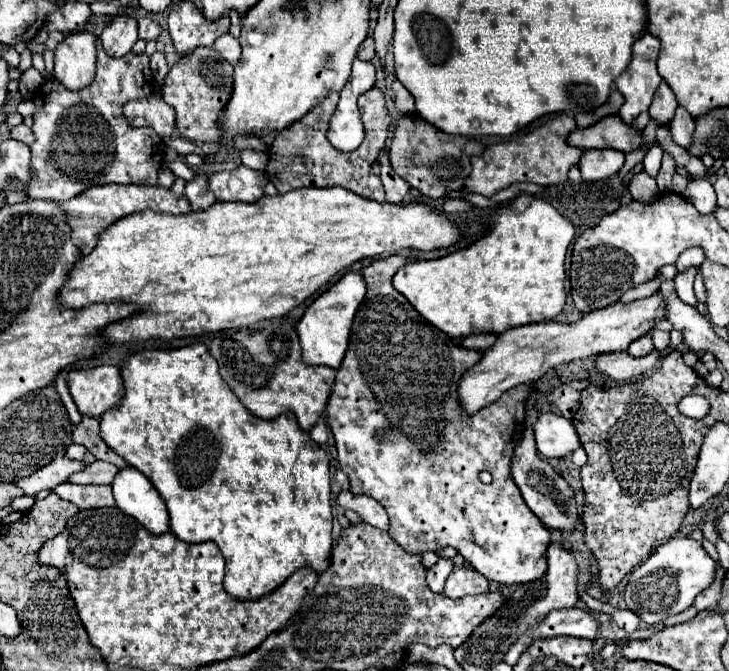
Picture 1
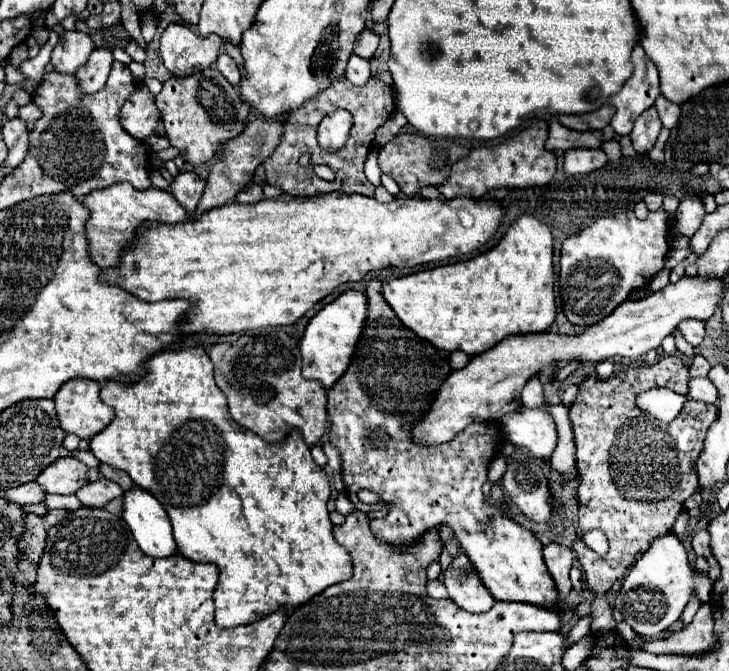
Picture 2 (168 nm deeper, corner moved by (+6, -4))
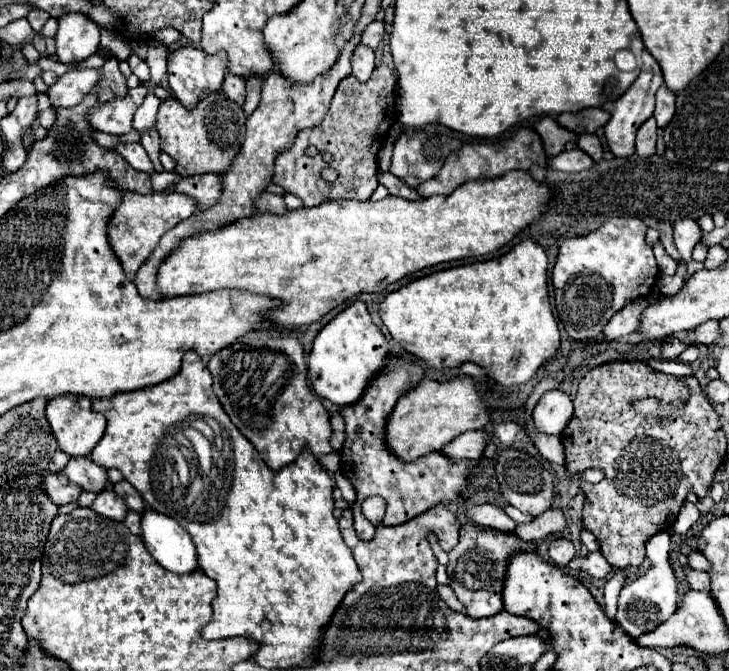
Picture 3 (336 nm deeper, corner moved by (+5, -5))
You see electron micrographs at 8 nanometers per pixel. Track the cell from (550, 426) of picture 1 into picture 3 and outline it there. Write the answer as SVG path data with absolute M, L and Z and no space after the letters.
M562 390L544 392L536 408L532 410L532 420L538 432L560 436L572 418L572 400Z

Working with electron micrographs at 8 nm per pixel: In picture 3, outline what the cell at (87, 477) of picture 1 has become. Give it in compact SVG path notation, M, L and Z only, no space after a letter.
M102 490L102 492L98 492L98 496L92 504L92 510L98 512L100 516L106 516L112 520L122 520L128 506L122 498L118 498L118 494L114 490Z

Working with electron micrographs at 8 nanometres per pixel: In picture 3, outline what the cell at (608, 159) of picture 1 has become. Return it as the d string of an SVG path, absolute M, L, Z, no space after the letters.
M572 148L572 150L564 150L562 154L554 156L548 160L548 164L556 170L562 172L582 172L594 166L594 160L580 148Z

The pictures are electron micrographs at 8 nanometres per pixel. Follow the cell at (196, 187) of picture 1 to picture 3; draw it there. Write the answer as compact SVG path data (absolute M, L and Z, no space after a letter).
M200 174L200 176L188 176L182 178L174 192L194 196L200 210L206 210L208 206L216 204L220 198L220 176L218 174Z

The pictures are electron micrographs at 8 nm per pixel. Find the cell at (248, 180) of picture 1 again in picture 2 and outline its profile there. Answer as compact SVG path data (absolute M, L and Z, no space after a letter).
M251 183L247 189L243 189L239 195L237 195L237 203L259 203L263 199L263 191L261 191L261 185L257 183Z

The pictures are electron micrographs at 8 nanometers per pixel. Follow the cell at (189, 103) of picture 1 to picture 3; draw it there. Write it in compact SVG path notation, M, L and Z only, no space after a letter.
M222 90L208 96L208 102L198 102L194 110L186 110L174 96L164 98L158 108L156 130L160 134L162 150L176 160L176 172L184 176L194 174L222 174L228 170L232 158L238 154L244 138L246 112L236 102L230 102Z

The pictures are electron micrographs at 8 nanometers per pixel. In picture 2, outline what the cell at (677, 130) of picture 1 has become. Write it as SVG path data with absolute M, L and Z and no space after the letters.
M659 95L657 101L655 101L655 109L657 109L657 113L659 113L659 119L661 119L663 127L673 129L673 125L677 125L677 117L679 117L679 113L681 113L679 105L675 105L675 103L667 101L663 95Z

